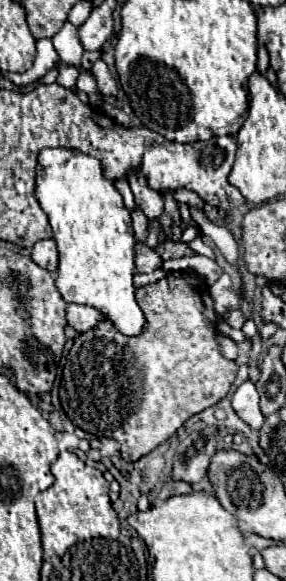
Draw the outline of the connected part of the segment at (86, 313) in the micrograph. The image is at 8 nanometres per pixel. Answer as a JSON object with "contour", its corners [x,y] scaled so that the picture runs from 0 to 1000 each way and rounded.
{"contour":[[[234,523],[234,558],[262,565],[262,571],[304,571],[318,568],[346,551],[360,551],[360,540],[311,527],[276,523]]]}

